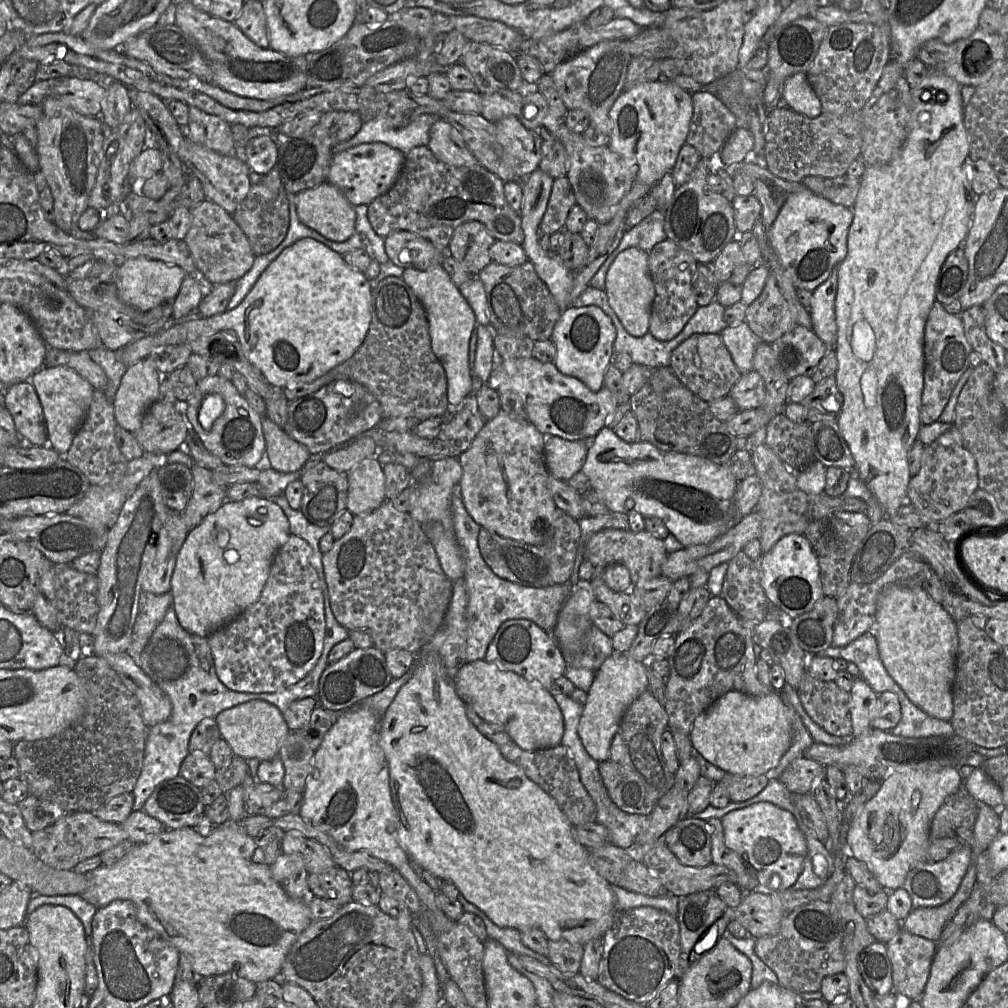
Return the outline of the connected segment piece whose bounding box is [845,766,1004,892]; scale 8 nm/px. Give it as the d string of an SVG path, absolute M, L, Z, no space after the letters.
M945 766L938 770L915 770L894 773L881 782L877 794L867 801L849 825L845 854L865 863L883 889L902 888L908 872L927 858L931 844L931 821L945 799L964 784L977 801L999 810L1003 807L999 786L979 766L963 781L958 769Z

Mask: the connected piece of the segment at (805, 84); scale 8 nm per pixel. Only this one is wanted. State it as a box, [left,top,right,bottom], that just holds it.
[782,72,824,118]

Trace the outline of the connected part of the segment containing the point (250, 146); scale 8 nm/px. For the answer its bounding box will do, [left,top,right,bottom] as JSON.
[246,135,278,175]

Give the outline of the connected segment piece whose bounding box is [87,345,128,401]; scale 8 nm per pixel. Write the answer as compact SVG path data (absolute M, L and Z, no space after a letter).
M104 345L100 348L92 349L87 352L90 358L103 369L108 378L107 386L103 392L111 401L113 401L121 380L128 368L118 358L118 352L118 350L110 350Z

